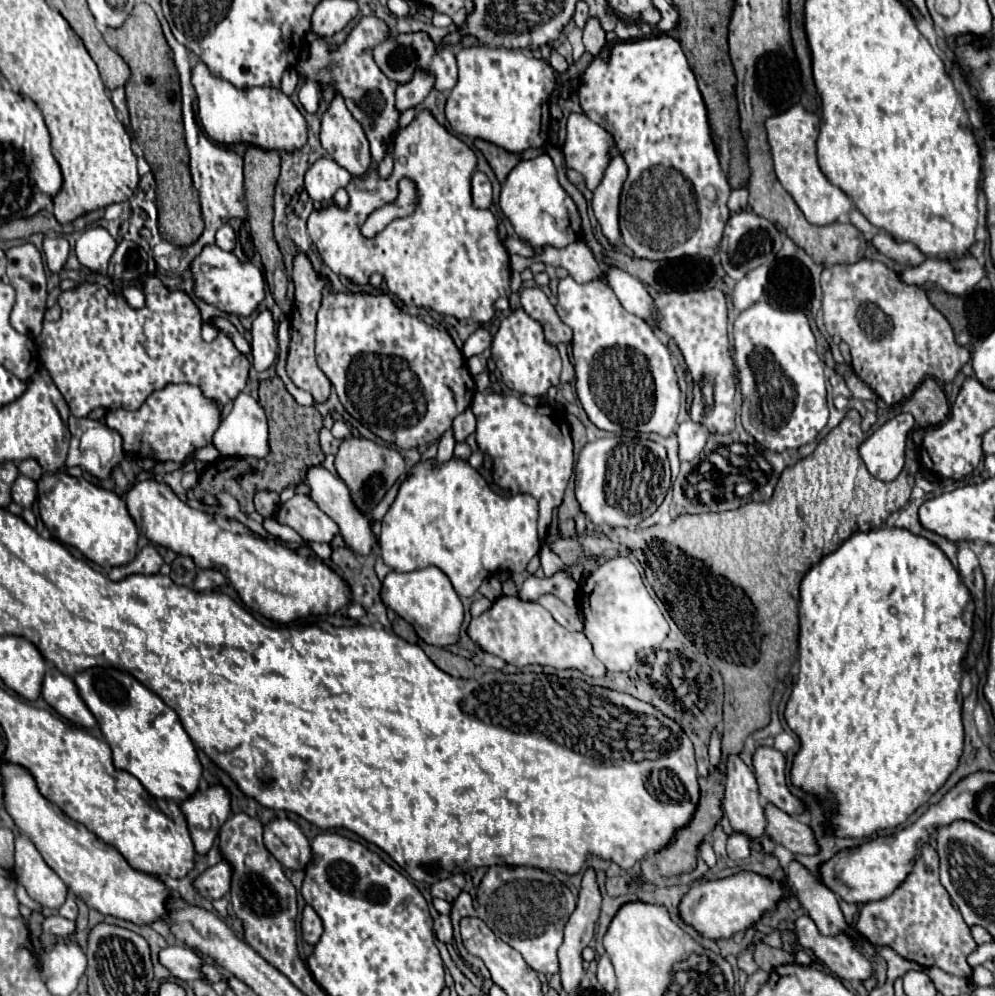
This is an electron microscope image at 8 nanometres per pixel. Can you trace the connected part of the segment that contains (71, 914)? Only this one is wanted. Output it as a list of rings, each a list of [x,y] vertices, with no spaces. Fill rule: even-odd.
[[[72,893],[66,897],[66,903],[60,907],[60,915],[62,915],[62,917],[66,917],[66,919],[76,919],[76,917],[78,917],[76,899],[74,899],[74,895],[72,895]]]

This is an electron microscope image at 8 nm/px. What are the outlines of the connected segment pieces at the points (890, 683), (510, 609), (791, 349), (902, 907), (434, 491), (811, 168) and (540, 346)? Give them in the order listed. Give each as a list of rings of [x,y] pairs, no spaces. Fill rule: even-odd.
[[[882,525],[866,533],[856,531],[846,539],[834,553],[826,555],[818,565],[814,565],[800,583],[800,651],[798,663],[800,673],[786,705],[786,721],[790,729],[800,737],[802,747],[794,757],[792,783],[808,793],[816,793],[822,799],[830,799],[836,805],[836,815],[830,825],[840,837],[870,837],[872,833],[888,827],[902,825],[920,805],[924,805],[938,787],[950,777],[958,767],[964,745],[962,729],[962,663],[968,653],[974,625],[974,599],[970,589],[964,585],[958,569],[950,563],[944,551],[932,541],[914,535],[908,529]]]
[[[500,597],[494,601],[492,609],[474,617],[468,635],[476,641],[484,651],[498,655],[506,663],[516,667],[524,665],[550,665],[556,669],[580,669],[588,677],[602,677],[606,667],[596,659],[592,651],[592,643],[584,633],[574,633],[564,629],[554,621],[550,611],[534,601],[522,601],[520,597]]]
[[[766,301],[742,311],[732,327],[740,371],[742,425],[766,449],[782,453],[816,439],[828,423],[824,361],[816,353],[810,323],[800,311],[780,311]]]
[[[932,845],[922,847],[922,857],[916,859],[914,871],[890,897],[866,903],[860,909],[856,929],[870,943],[888,945],[904,959],[910,959],[922,967],[940,967],[958,977],[972,975],[966,957],[978,945],[970,933],[970,927],[962,921],[962,915],[952,905],[946,889],[938,879],[938,855]],[[876,919],[882,919],[886,923],[886,931],[876,929]]]
[[[452,457],[446,463],[436,463],[434,459],[418,461],[406,471],[406,477],[396,493],[394,503],[382,517],[382,537],[380,551],[382,559],[394,571],[416,571],[428,565],[442,569],[460,597],[472,597],[480,579],[486,575],[506,569],[510,573],[522,573],[528,561],[540,551],[540,539],[536,531],[538,519],[538,501],[530,495],[512,495],[500,497],[490,489],[478,469],[470,467],[466,459]]]
[[[794,105],[786,113],[770,117],[766,121],[766,129],[778,181],[792,195],[792,199],[804,213],[806,221],[812,225],[830,225],[838,221],[842,215],[850,213],[852,201],[840,187],[832,185],[826,179],[816,161],[816,137],[820,131],[818,115],[808,113],[802,105]]]
[[[524,309],[514,311],[510,317],[502,319],[500,329],[492,341],[492,359],[502,373],[502,381],[508,389],[524,395],[544,395],[552,385],[560,385],[560,355],[558,349],[546,345],[542,337],[542,325],[528,317]]]

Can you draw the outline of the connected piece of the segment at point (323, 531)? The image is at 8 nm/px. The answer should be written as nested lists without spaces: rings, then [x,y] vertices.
[[[294,495],[290,501],[282,503],[276,519],[298,531],[306,541],[330,543],[332,537],[338,535],[338,525],[306,495]]]

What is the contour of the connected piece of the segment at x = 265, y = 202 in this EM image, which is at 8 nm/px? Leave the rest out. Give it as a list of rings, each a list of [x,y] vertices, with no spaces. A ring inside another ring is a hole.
[[[250,145],[246,149],[246,153],[244,153],[244,191],[246,191],[246,201],[248,201],[250,235],[252,235],[252,241],[262,257],[262,263],[266,267],[266,283],[268,283],[276,303],[280,303],[284,313],[290,313],[292,305],[286,305],[290,301],[290,299],[286,299],[290,275],[286,273],[282,253],[280,253],[280,249],[274,241],[274,235],[272,235],[272,217],[274,217],[272,197],[274,197],[274,185],[278,181],[278,173],[280,173],[280,151],[262,149],[262,147],[254,147],[254,145]]]

